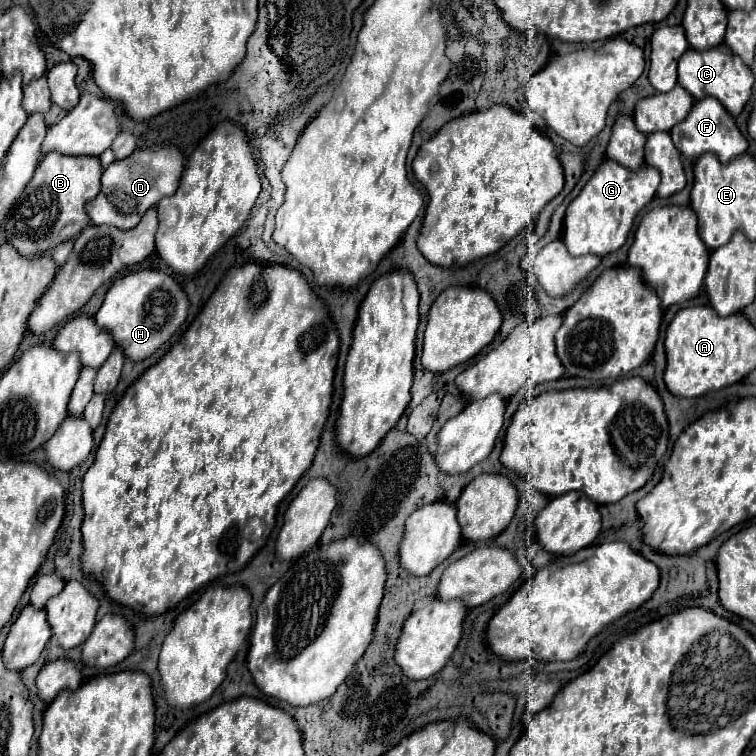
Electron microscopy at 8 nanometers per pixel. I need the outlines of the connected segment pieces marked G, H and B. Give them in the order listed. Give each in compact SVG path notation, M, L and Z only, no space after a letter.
M604 160L566 208L562 242L566 244L568 252L572 256L606 256L616 252L626 242L636 214L654 198L658 184L660 174L652 166L644 164L640 170L626 170L614 160Z
M138 270L114 280L94 320L100 328L112 334L116 346L124 352L126 358L142 362L152 356L164 342L168 342L172 334L184 324L188 306L190 304L182 286L170 274L158 270Z
M60 152L46 154L32 180L14 202L10 216L6 216L4 232L8 242L22 256L38 258L46 256L62 242L74 240L86 226L90 226L84 204L100 192L100 176L102 164L96 156L66 156Z

